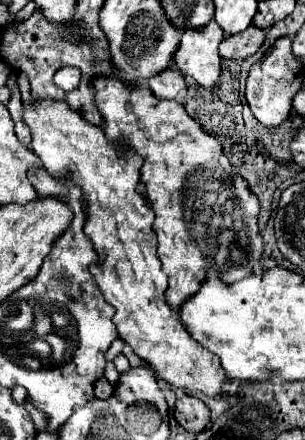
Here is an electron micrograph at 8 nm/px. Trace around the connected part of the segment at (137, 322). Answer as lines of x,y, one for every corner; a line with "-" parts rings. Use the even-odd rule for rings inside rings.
33,101
33,109
25,107
25,123
33,135
31,149
51,169
51,175
59,177
69,169
69,177
79,183
89,201
89,215
83,229
99,255
99,265
91,267
91,273
105,301
117,309
113,321
119,337
171,385
195,389
205,395
221,393
221,383
227,377
219,357
187,333
177,311
165,299
167,275
161,271
155,251
157,237
151,229
153,209
137,191
141,157
125,145
107,139
101,127
83,121
79,113
61,101

